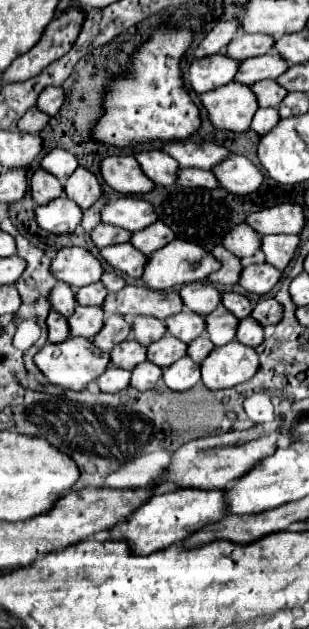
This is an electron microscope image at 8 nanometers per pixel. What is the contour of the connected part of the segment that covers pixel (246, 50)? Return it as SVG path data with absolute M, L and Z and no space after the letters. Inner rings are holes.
M256 33L256 35L236 35L226 47L226 55L240 63L244 59L270 53L272 43L274 43L274 37L270 37L270 35L260 35L260 33Z

